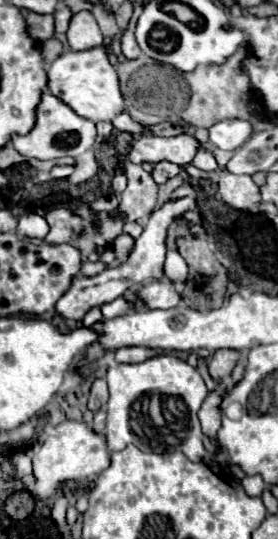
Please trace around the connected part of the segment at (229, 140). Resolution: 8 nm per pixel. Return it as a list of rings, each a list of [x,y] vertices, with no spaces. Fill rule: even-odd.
[[[221,120],[209,128],[209,142],[221,150],[237,150],[249,136],[253,128],[243,120]]]

